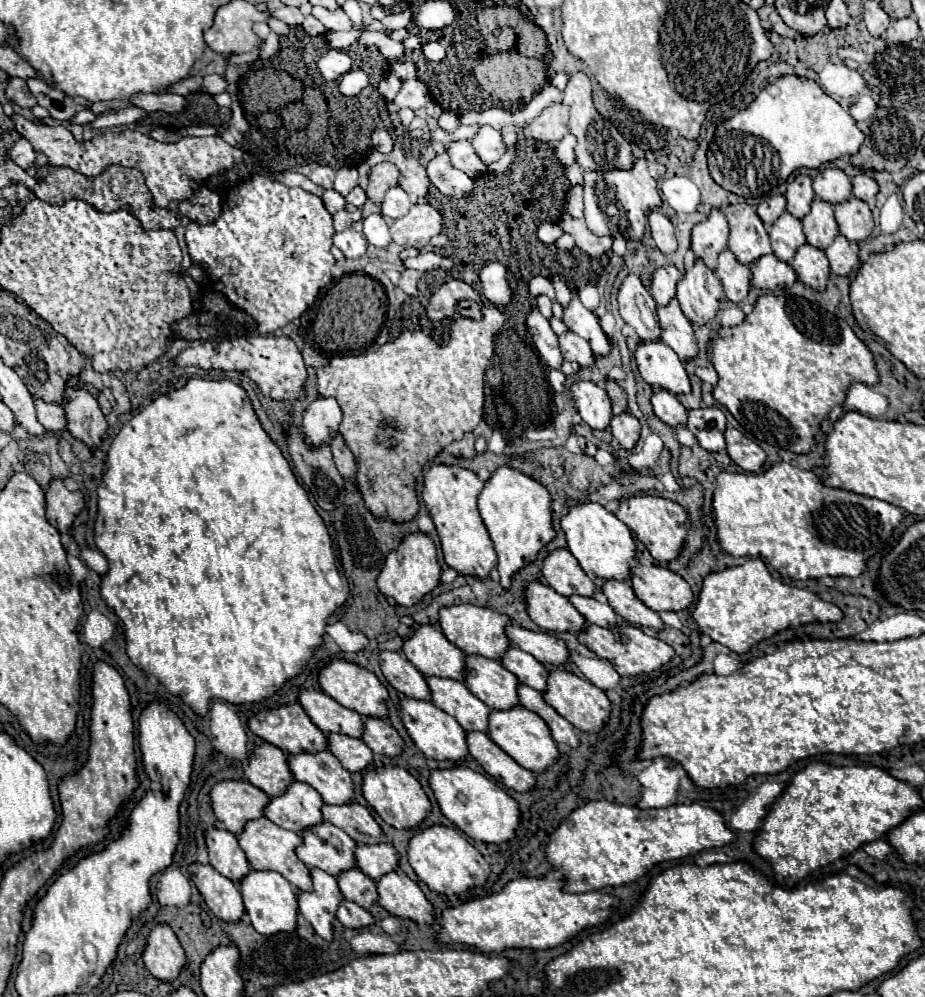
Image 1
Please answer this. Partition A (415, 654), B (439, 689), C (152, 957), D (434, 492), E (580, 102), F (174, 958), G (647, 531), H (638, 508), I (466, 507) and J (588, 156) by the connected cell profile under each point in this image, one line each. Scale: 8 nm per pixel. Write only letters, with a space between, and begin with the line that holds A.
A
B
C F
D I
E J
G H

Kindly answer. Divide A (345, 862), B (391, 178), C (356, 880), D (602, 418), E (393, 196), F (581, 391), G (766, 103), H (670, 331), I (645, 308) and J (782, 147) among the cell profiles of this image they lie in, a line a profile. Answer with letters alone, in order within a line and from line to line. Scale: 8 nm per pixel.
A
B
C
D F
E
G J
H
I

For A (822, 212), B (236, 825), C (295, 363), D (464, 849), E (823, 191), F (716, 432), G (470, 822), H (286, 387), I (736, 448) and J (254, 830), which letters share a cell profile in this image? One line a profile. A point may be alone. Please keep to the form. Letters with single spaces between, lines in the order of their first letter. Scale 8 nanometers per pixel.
A
B
C H
D
E
F
G
I
J

